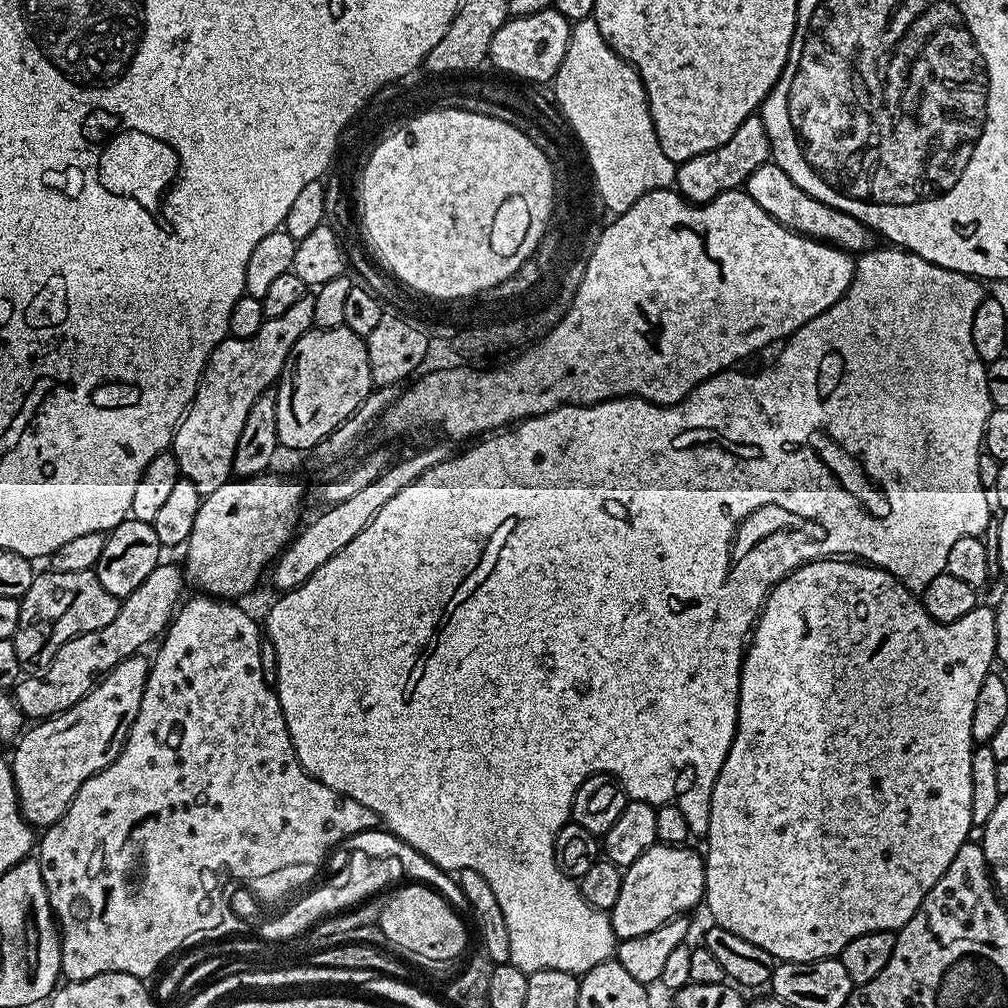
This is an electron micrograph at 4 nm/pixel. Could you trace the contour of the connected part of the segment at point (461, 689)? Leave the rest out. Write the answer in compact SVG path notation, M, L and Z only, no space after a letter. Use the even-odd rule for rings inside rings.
M895 246L883 247L862 251L855 257L856 269L843 298L834 302L830 310L818 314L818 318L806 322L806 326L802 326L783 341L781 348L784 349L777 354L776 364L770 365L765 372L756 372L753 376L747 376L741 370L719 372L717 376L711 376L706 382L702 382L685 400L679 400L676 404L651 404L649 400L641 400L639 396L623 396L601 404L563 404L541 416L521 420L507 430L497 431L468 446L473 448L466 449L461 456L453 454L446 462L434 466L434 470L426 470L426 474L422 474L418 482L410 482L410 486L406 486L406 490L402 490L402 494L394 498L392 504L385 506L384 511L378 514L374 522L370 522L366 530L362 530L358 538L354 538L354 542L349 542L343 550L338 550L338 554L334 554L334 558L330 558L326 566L314 570L310 578L302 582L302 586L291 588L279 597L281 600L273 602L272 609L268 612L266 640L267 643L268 640L272 643L272 652L276 655L274 687L301 766L315 780L330 786L330 790L338 790L338 794L346 794L362 802L362 806L377 812L383 827L393 836L406 841L413 853L420 855L421 852L438 867L449 868L449 873L452 874L463 868L478 870L478 874L482 874L482 878L490 882L490 890L494 890L494 898L498 898L498 906L502 906L502 918L506 918L506 930L510 938L510 963L518 966L518 970L529 974L542 970L583 974L594 966L613 959L618 941L612 929L611 915L590 906L590 902L586 902L586 898L578 894L575 879L556 880L556 835L564 824L569 823L574 794L578 786L586 782L586 778L607 774L620 781L629 800L645 800L653 806L676 804L678 810L686 814L692 836L707 837L714 782L726 762L732 739L736 736L736 707L740 704L740 666L744 663L746 641L760 618L764 599L772 593L773 587L779 587L792 579L792 576L796 576L796 573L815 564L848 564L855 568L872 569L872 572L885 571L892 576L895 572L908 572L908 580L914 580L914 584L904 582L903 586L913 594L923 594L926 586L930 586L930 582L934 582L938 574L945 572L946 558L958 538L983 537L987 528L989 531L994 520L994 508L990 503L989 489L984 488L978 478L978 458L984 446L984 427L994 405L988 396L987 367L978 358L978 350L974 350L974 338L970 338L970 322L974 322L974 310L978 310L978 306L986 299L985 285L975 276L934 266L926 262L926 258L913 252L905 252Z

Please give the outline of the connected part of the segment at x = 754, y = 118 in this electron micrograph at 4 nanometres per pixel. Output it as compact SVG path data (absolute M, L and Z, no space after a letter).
M753 114L746 118L746 122L742 122L742 126L738 126L736 133L725 144L683 161L676 170L675 187L692 204L705 204L715 196L744 186L748 176L771 160L772 147L766 134L766 126L759 115Z

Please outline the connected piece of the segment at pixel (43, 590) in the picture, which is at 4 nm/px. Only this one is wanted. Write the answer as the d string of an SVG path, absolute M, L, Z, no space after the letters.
M51 570L37 571L33 581L30 582L30 588L19 598L19 601L21 613L18 617L17 632L13 634L11 641L21 673L29 676L43 676L52 659L58 654L58 650L62 650L62 646L66 646L66 642L70 642L78 634L86 634L90 630L102 630L102 626L110 626L121 605L117 596L110 594L106 586L98 582L95 571L78 574L62 574Z

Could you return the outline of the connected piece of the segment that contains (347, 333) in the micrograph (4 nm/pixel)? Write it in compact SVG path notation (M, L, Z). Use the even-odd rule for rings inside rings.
M343 326L334 329L313 327L294 342L275 385L274 402L322 402L322 438L326 438L358 410L373 387L365 337Z

